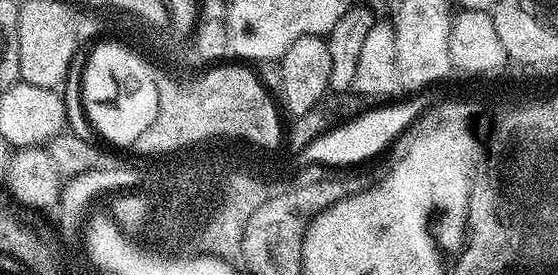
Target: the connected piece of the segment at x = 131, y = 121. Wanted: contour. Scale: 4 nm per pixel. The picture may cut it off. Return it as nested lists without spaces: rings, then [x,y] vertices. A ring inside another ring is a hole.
[[[109,40],[93,50],[93,58],[85,62],[85,75],[81,78],[81,98],[85,101],[85,114],[89,122],[113,146],[133,148],[139,136],[156,121],[159,95],[155,81],[146,71],[142,62],[137,62],[134,54],[125,54],[125,45],[117,40]]]

